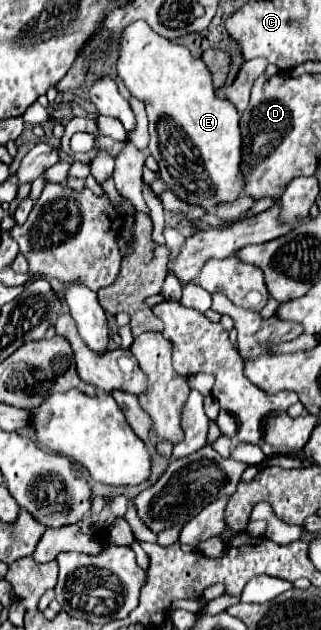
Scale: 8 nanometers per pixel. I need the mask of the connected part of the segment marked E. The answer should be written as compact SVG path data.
M144 20L130 24L124 30L120 42L118 58L118 78L124 80L132 96L146 102L148 120L150 120L150 154L160 166L160 176L180 200L200 206L206 212L224 202L234 202L244 190L246 178L240 170L242 166L242 134L240 134L240 114L224 98L216 96L212 86L212 74L208 66L194 58L186 46L170 42L168 38L158 36L148 28Z

